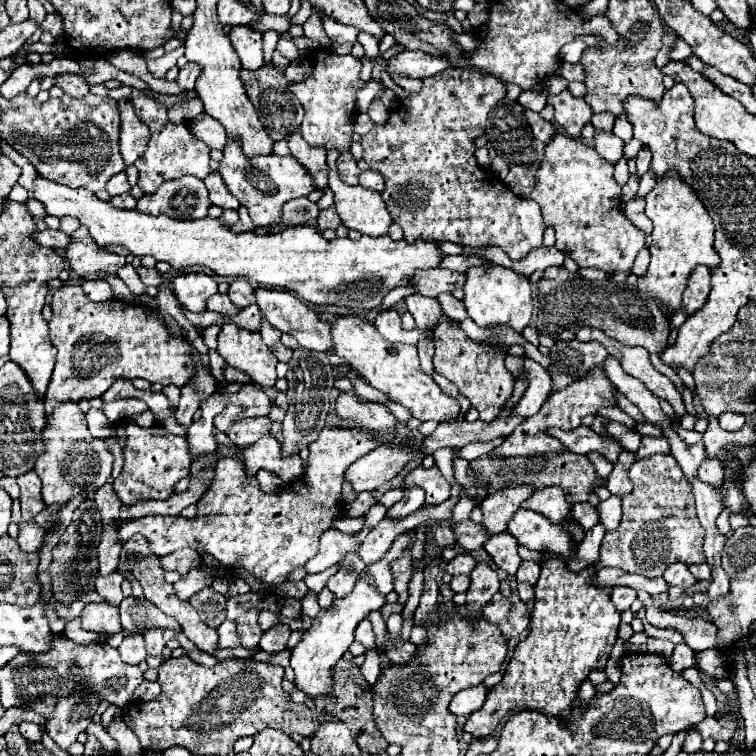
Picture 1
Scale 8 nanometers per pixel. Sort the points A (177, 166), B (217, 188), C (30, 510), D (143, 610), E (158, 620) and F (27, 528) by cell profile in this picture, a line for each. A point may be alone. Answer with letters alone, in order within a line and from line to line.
A
B
C
D E
F

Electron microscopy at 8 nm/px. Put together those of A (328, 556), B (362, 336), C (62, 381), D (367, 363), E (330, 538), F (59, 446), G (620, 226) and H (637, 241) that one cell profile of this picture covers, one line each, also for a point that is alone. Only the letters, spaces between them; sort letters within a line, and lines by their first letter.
A E
B D
C
F
G H

